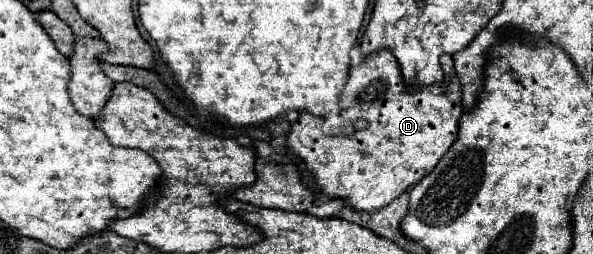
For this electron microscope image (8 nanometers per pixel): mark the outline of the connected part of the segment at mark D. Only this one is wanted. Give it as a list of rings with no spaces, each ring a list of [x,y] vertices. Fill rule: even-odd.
[[[388,50],[372,52],[358,66],[350,66],[348,82],[338,98],[338,108],[344,108],[344,110],[360,108],[358,112],[362,112],[362,118],[368,120],[368,128],[364,130],[354,130],[352,126],[348,126],[344,132],[328,136],[322,132],[324,118],[314,116],[310,112],[300,112],[298,120],[292,124],[288,144],[290,144],[290,150],[298,154],[306,162],[306,166],[314,172],[314,180],[326,196],[344,198],[356,210],[374,212],[388,206],[394,198],[406,192],[412,184],[416,184],[438,164],[442,154],[446,154],[448,148],[454,144],[458,134],[458,122],[464,112],[462,88],[454,72],[452,56],[450,54],[442,56],[440,66],[444,70],[444,80],[430,86],[416,86],[416,84],[404,82],[400,66],[392,56],[392,52]]]

